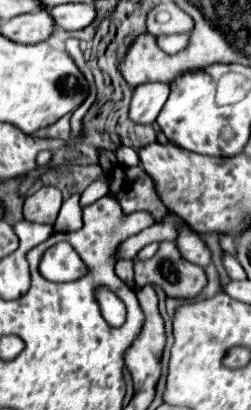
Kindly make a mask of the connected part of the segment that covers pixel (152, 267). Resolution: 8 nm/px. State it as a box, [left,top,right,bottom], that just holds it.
[134,241,208,299]

